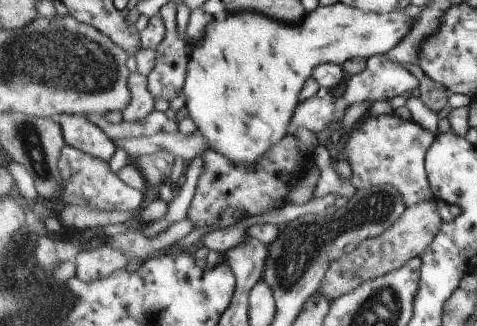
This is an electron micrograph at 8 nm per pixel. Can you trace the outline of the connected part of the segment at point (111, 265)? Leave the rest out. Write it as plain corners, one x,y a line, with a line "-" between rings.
105,246
92,251
81,251
76,258
77,276
92,283
110,277
129,264
129,256
122,250

